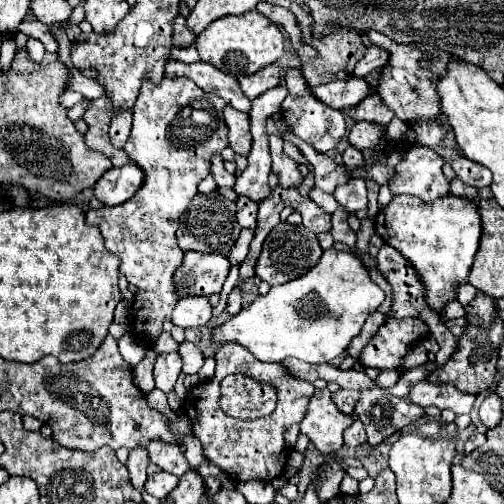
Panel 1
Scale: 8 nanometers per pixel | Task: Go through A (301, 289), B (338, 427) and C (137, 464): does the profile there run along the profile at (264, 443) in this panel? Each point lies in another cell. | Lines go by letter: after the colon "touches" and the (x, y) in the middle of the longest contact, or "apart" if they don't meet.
A: touches (251, 353)
B: touches (307, 405)
C: apart

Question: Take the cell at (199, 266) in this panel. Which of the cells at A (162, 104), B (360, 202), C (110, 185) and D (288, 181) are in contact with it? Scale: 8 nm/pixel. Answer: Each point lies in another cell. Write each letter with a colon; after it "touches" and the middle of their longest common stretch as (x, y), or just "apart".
A: touches (173, 275)
B: apart
C: apart
D: apart

